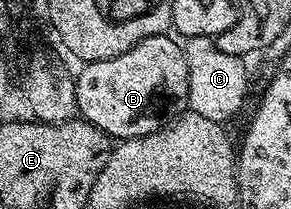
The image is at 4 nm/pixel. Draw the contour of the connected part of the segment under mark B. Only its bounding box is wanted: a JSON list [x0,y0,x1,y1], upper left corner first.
[75,36,189,139]

